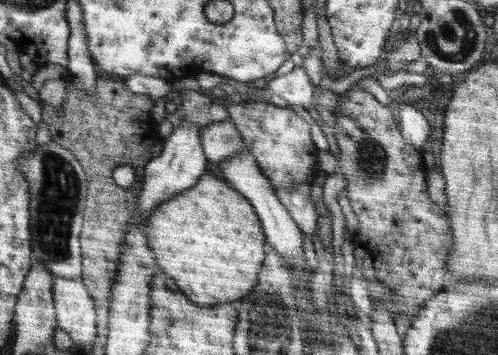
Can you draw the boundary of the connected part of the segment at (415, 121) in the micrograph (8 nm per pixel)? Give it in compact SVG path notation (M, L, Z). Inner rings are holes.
M396 102L395 106L398 108L404 141L419 151L430 135L429 121L412 103Z

